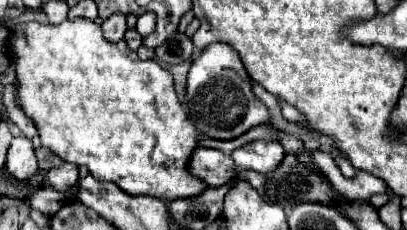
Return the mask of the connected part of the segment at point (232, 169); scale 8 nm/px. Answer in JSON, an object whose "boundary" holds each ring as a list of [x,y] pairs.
{"boundary":[[[201,146],[193,152],[193,158],[189,162],[189,172],[205,180],[211,188],[217,188],[227,184],[237,174],[237,166],[231,160],[231,156],[223,154],[221,150]]]}

